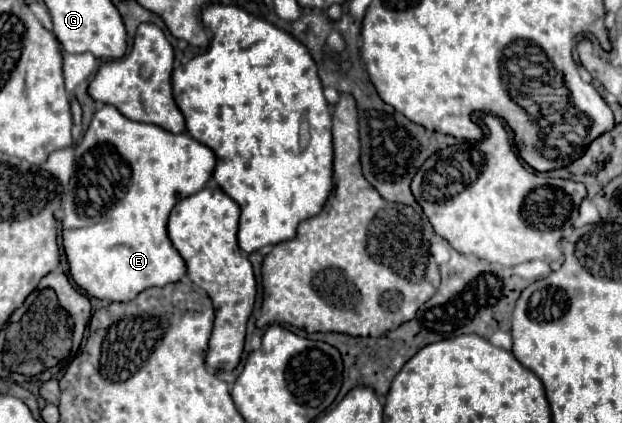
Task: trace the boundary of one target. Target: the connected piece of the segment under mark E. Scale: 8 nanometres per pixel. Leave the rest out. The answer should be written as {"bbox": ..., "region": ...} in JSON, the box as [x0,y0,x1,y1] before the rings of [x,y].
{"bbox":[61,106,215,302],"region":[[[101,106],[83,140],[75,146],[75,176],[61,204],[65,210],[63,248],[77,286],[99,300],[129,302],[147,288],[179,282],[187,268],[167,236],[167,218],[179,200],[205,188],[215,162],[213,150],[187,132],[173,134],[157,124],[129,120],[115,106]]]}

